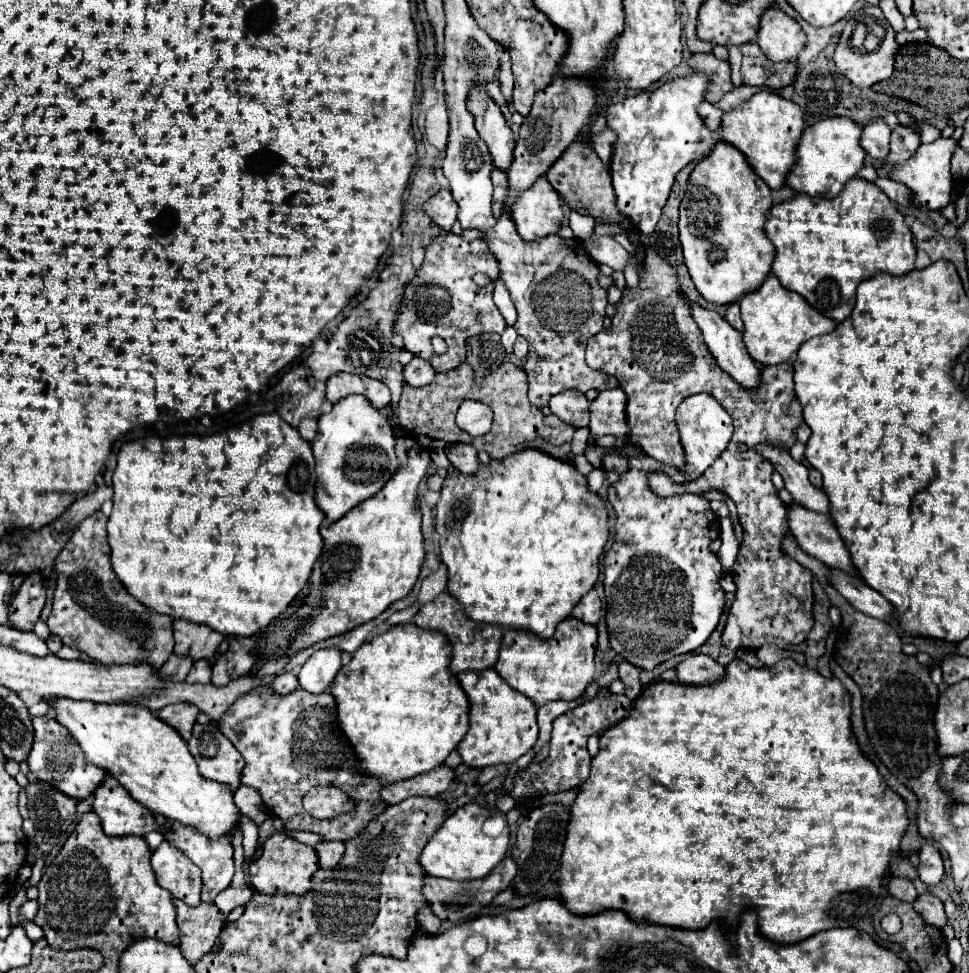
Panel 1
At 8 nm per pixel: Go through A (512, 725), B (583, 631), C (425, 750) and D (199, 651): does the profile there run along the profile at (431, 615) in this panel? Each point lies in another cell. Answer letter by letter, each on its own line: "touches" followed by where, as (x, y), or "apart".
A: touches (474, 671)
B: touches (498, 649)
C: touches (445, 635)
D: apart

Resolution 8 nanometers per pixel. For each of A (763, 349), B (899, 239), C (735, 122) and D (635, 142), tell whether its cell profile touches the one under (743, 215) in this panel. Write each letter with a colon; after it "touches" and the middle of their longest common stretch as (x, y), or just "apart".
A: touches (754, 287)
B: touches (769, 238)
C: touches (747, 161)
D: touches (708, 153)

